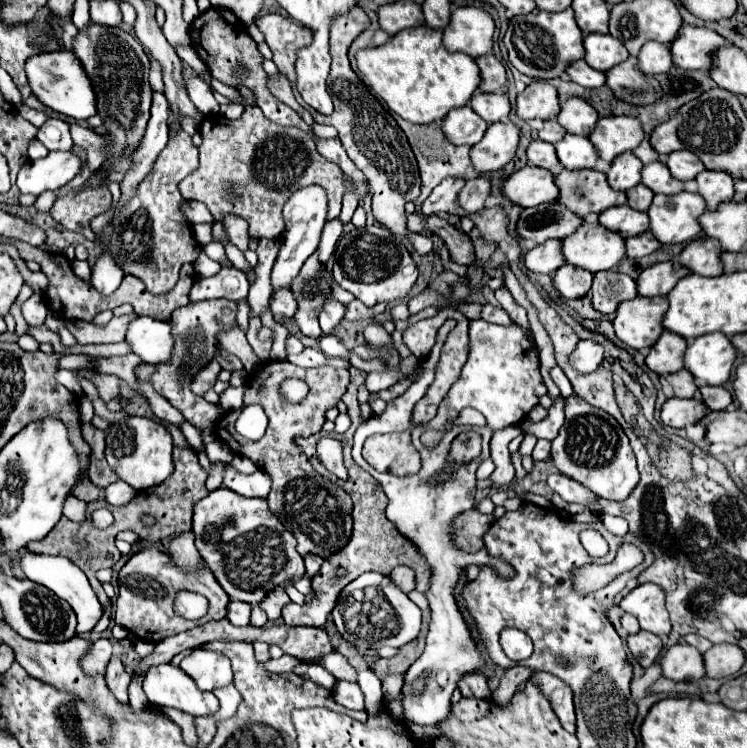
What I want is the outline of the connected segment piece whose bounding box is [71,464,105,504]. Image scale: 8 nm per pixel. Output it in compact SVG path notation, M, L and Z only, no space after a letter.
M83 464L83 470L81 470L81 480L79 480L79 484L73 488L73 496L75 498L79 498L79 500L83 500L83 502L95 502L95 500L103 500L105 498L105 490L103 488L97 488L97 486L93 486L91 482L89 482L89 478L85 476L85 468L87 468L87 464Z

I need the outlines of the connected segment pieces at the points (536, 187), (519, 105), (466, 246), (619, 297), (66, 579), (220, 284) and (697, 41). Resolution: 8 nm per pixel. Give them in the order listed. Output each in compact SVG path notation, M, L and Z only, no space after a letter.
M525 166L503 178L499 192L505 200L521 208L553 202L559 194L557 186L553 184L553 174L535 166Z
M533 80L515 100L517 116L523 120L539 118L539 120L557 120L559 102L557 90L541 80Z
M409 214L407 216L407 228L411 232L431 232L437 234L449 248L451 258L455 258L457 264L469 266L473 262L473 244L471 238L465 232L459 232L453 228L447 220L431 214L431 216L421 216L421 214Z
M617 270L597 272L591 288L593 308L601 314L613 314L617 304L623 300L631 300L637 296L635 280Z
M21 548L21 550L11 552L11 554L7 554L7 556L9 556L9 560L19 558L19 566L21 566L23 574L25 574L29 580L33 580L33 582L37 582L37 584L43 584L45 588L49 588L49 590L55 592L59 598L63 598L65 602L71 604L71 608L73 608L75 614L77 614L77 622L79 622L79 624L77 624L77 634L91 632L91 628L93 628L93 626L99 622L99 618L103 616L103 606L99 604L95 592L91 590L87 576L85 576L73 562L69 562L69 560L63 558L63 556L33 554L33 552L29 552L27 548Z
M223 266L217 276L211 278L199 278L193 288L191 288L191 302L197 300L209 300L209 298L227 298L227 300L241 300L249 292L249 282L247 276L233 268L233 266Z
M683 24L677 38L671 42L673 66L685 70L709 70L713 54L723 44L731 44L709 28L697 28Z

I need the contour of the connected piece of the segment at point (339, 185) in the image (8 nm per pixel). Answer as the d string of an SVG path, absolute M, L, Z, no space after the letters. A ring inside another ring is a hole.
M245 108L239 120L227 120L221 114L205 116L199 124L199 134L203 136L203 144L199 146L199 168L179 184L179 190L185 200L205 202L217 222L223 222L225 212L235 214L247 220L251 238L279 238L285 232L285 200L289 200L295 190L311 184L327 190L327 220L339 216L347 178L335 162L317 152L309 132L297 126L279 126L267 120L259 108ZM227 182L235 184L237 200L233 202L223 196L223 184Z

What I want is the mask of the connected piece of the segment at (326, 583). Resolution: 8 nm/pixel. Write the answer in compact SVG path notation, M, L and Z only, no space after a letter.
M349 368L351 372L351 382L347 386L347 392L343 394L343 402L347 404L349 416L351 416L351 428L341 434L335 436L341 444L343 444L343 456L345 456L345 466L349 472L349 478L343 482L345 492L349 492L351 500L353 500L353 532L349 542L341 548L341 552L335 552L335 556L325 558L325 562L319 568L319 574L315 576L315 598L313 602L305 604L305 606L297 606L297 604L287 604L283 608L283 620L287 626L323 626L329 610L335 608L335 602L341 594L341 590L355 580L357 576L361 576L363 572L379 572L379 574L389 574L395 566L409 566L415 572L415 590L425 592L429 586L429 568L425 566L425 562L421 560L421 556L417 554L415 546L407 540L403 540L403 536L397 534L397 530L393 528L393 524L385 518L385 506L387 506L387 496L383 494L381 484L377 484L377 480L367 474L363 468L359 468L353 458L351 458L351 448L347 446L347 442L353 442L353 432L355 428L363 422L361 412L359 412L359 402L357 402L357 388L365 382L365 372L357 370L357 368Z

